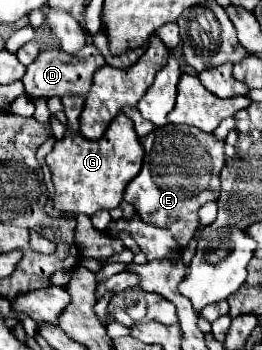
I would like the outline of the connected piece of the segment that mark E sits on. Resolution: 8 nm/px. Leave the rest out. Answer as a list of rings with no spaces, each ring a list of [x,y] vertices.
[[[167,123],[141,137],[141,145],[145,149],[143,169],[127,185],[123,199],[135,207],[141,221],[169,229],[183,247],[183,243],[193,239],[193,231],[199,225],[199,207],[219,197],[219,171],[225,165],[225,143],[217,141],[213,133]]]

